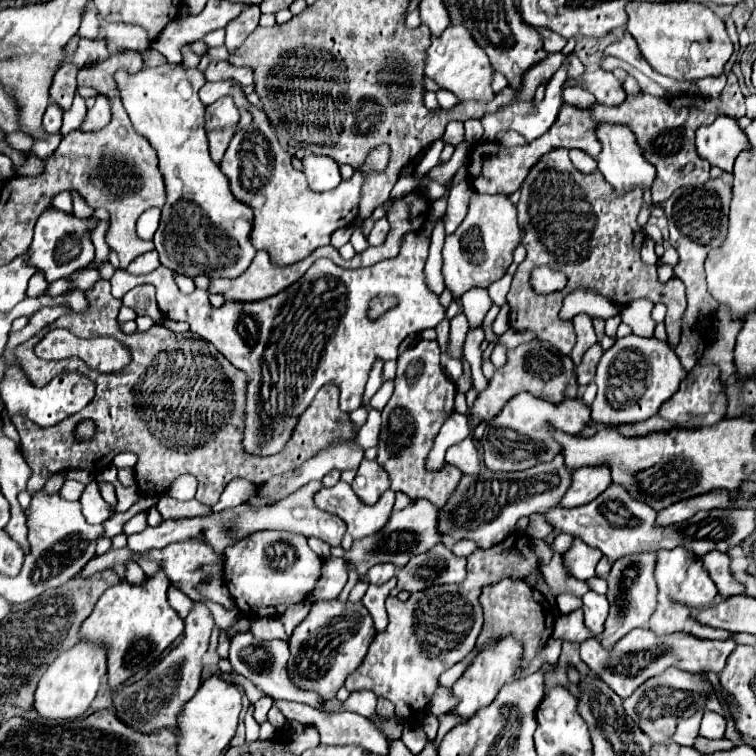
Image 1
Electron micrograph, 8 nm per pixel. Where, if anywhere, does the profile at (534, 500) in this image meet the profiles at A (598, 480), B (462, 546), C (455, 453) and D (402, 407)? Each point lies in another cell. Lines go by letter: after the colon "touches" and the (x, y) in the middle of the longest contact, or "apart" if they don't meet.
A: touches (567, 489)
B: touches (467, 538)
C: touches (474, 474)
D: touches (452, 492)

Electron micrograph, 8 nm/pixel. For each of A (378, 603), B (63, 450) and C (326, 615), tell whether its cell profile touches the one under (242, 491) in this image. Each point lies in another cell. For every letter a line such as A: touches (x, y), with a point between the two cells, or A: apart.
A: apart
B: touches (243, 478)
C: apart

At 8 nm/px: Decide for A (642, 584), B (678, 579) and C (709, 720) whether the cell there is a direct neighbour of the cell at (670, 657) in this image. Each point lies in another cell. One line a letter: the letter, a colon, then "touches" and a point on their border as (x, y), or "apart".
A: touches (620, 638)
B: touches (664, 635)
C: apart

